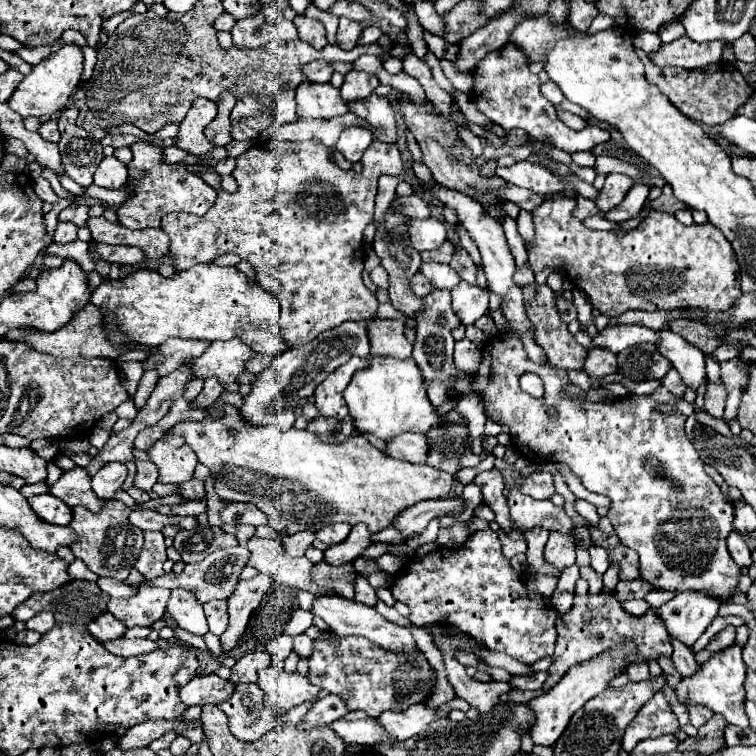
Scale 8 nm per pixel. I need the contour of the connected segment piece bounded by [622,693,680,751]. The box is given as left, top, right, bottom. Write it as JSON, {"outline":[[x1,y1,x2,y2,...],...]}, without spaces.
{"outline":[[658,693,658,697,652,697,628,725,622,737,622,749,632,751,644,739,662,737,666,733,676,733,676,731,680,731,678,719,670,709,668,701,664,699,664,695]]}

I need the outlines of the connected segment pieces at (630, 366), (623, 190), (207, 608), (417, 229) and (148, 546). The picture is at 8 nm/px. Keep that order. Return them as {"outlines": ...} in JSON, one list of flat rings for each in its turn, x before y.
{"outlines":[[[654,343,634,345,618,353,618,371,632,381,662,379,672,369,672,363,656,349]],[[620,173,606,175,606,185,602,187,596,205,602,211,610,211,612,207,620,205,620,201,624,201,624,197,626,197,628,189,632,187,632,183,636,183,636,181,626,177,626,175,620,175]],[[208,601,204,605,204,613,208,617,210,631,214,635,224,633,224,629,228,627,228,605,226,605,226,601]],[[436,217,412,219,408,223,408,233,410,233,414,249,420,253,430,251,430,249,438,249,448,237,444,221,440,221]],[[146,531,144,533,144,549,142,549,142,555,136,563,136,569,152,579,152,577,158,577,162,575,162,563,166,561,166,543,164,543,164,535,158,531]]]}

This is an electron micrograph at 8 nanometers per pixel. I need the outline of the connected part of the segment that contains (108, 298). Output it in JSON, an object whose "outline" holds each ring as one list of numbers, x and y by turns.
{"outline":[[200,263,188,271,174,273,174,277,164,277,150,269,134,269,124,279,96,287,90,303,114,313,114,327,130,341,146,347,158,347,172,337,206,341,238,337,256,353,278,355,286,349,278,331,280,301,260,285,252,285,236,267]]}

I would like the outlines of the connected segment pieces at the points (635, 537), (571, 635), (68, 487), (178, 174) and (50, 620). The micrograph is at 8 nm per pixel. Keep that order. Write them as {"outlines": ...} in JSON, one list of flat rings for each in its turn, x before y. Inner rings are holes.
{"outlines":[[[438,185,436,197,446,207,458,211,458,223,480,249,490,291,504,299,500,311,506,319,506,331,500,331,484,345,478,369,468,373,470,393,482,399,486,417,510,429,510,437,522,457,534,463,564,463,588,491,612,499,612,525,620,543,640,555,640,575,644,581,660,589,702,589,722,601,728,599,740,575,740,567,726,549,734,507,704,471,698,451,684,435,686,417,676,409,676,395,668,393,662,385,650,395,628,395,606,403,586,401,584,393,570,395,564,389,570,383,568,371,550,361,530,361,522,345,522,337,534,335,536,329,526,315,522,287,512,279,516,263,500,221,490,217,478,201,456,189],[526,371,540,375,544,381,542,399,534,399,520,389,518,377],[550,405,558,409,556,419,546,415],[662,405,670,405,672,411,662,413],[648,457,660,463,658,475,646,471,644,463],[602,463,606,481,616,485,602,485]],[[604,593,592,595,574,595,574,607,568,615,560,615,560,621,556,621,556,631,558,631,558,641,556,641,556,651,554,651,554,663,550,665,550,677,544,683,544,689,554,687,564,673,576,663,582,663,586,659,592,659,606,651,608,647,624,641,624,639,634,639,638,645,638,653,630,657,630,661,636,659,656,659,658,655,670,655,672,645,670,645,670,633,664,629,664,621,650,609,642,617,632,617,628,615,620,603,614,597,606,597]],[[78,465,72,471,66,471,62,475,62,479,50,487,50,493,60,497,70,507,82,505,82,507,90,509,92,513,98,513,106,505,106,501,100,501,100,497,96,497,96,493,92,493,90,473]],[[134,143,132,161,128,163,130,197,118,207,118,221,128,229,158,227,162,217,172,211,184,211,192,215,204,215,216,201,216,191,196,173,188,171,184,163,166,163,162,159,162,149,150,143]],[[38,613,36,617,26,621,26,627,32,631,38,631,38,633,46,633,54,627,54,615,52,613]]]}

